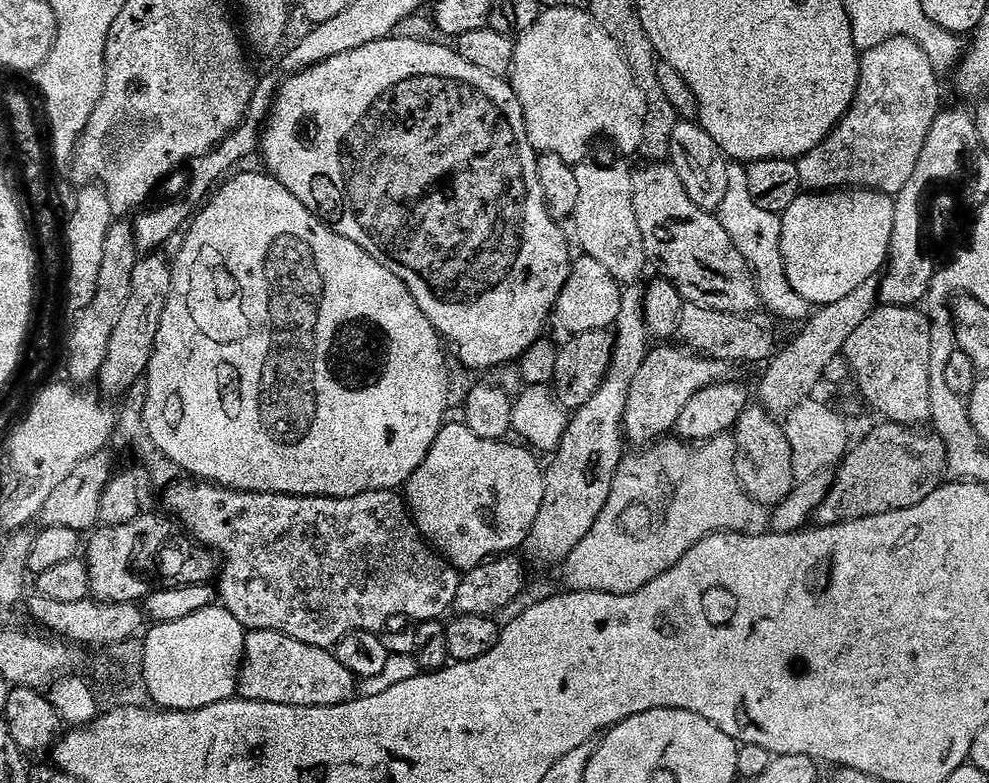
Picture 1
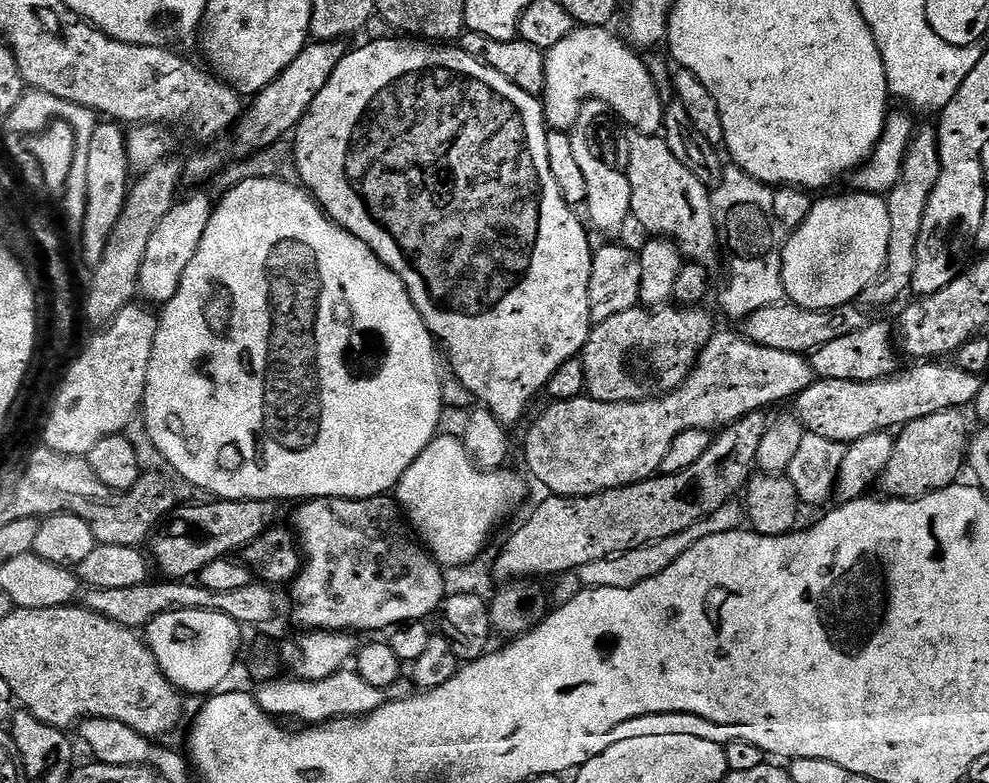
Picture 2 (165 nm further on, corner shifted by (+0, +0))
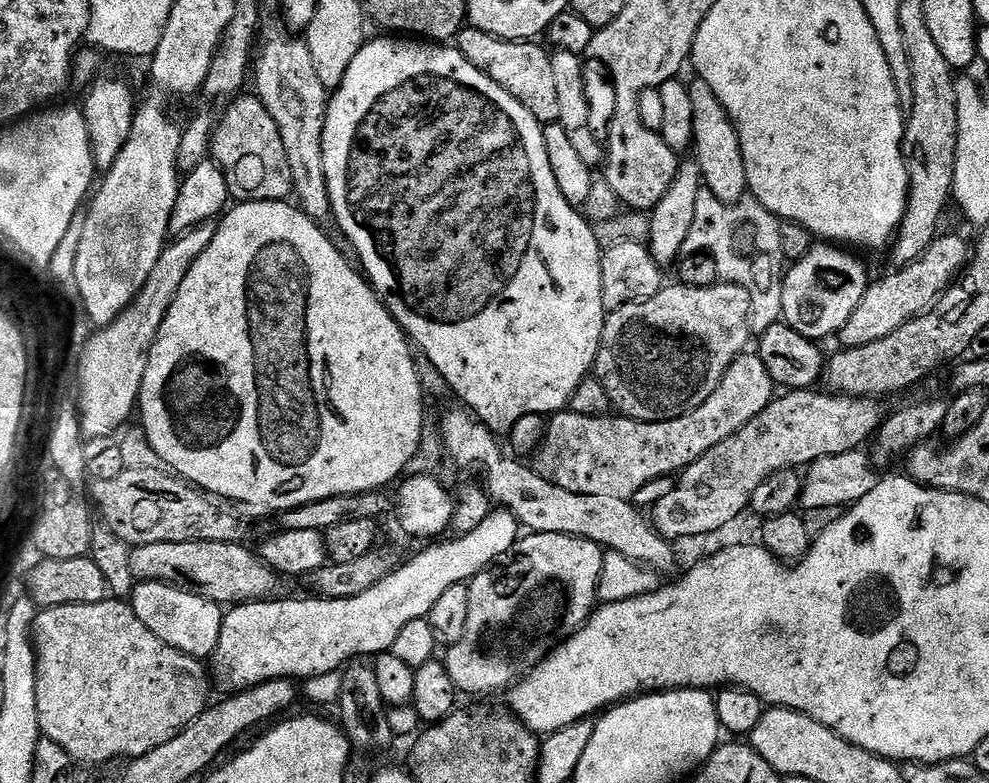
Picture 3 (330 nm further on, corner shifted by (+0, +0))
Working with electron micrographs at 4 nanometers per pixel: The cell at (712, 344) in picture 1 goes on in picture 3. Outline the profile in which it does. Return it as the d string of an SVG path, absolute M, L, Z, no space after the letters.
M937 235L934 241L912 264L897 267L896 272L884 276L881 280L873 279L869 283L866 294L862 294L862 302L850 314L846 325L849 341L869 344L871 340L890 334L905 321L928 311L939 300L954 278L959 277L968 267L970 244L960 236Z

